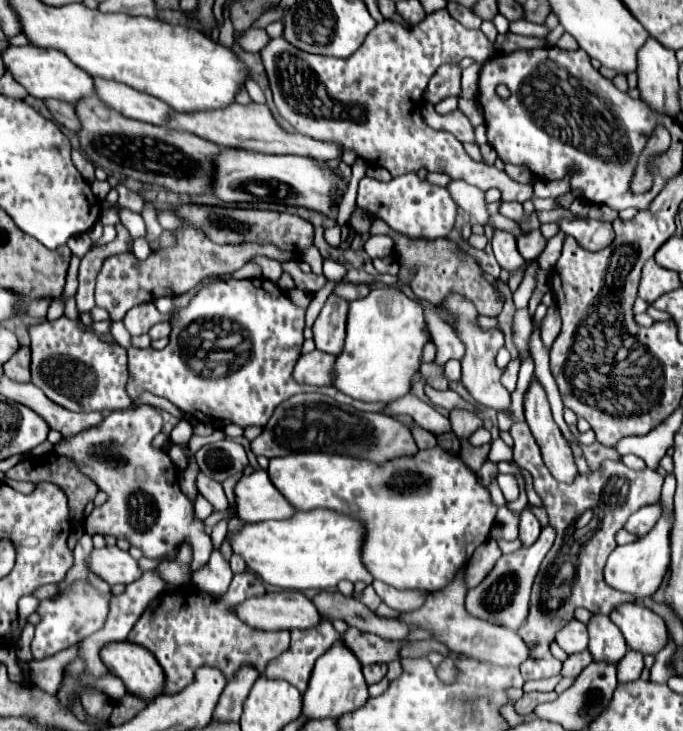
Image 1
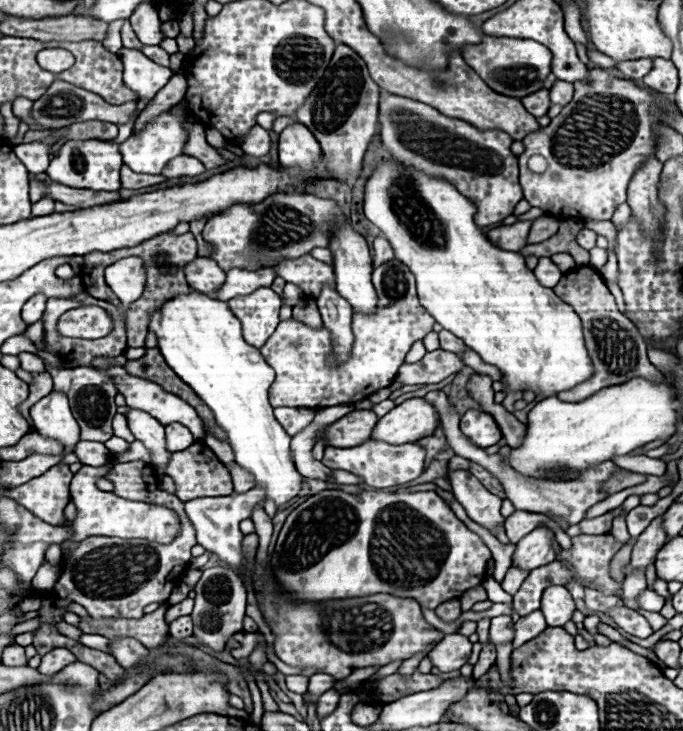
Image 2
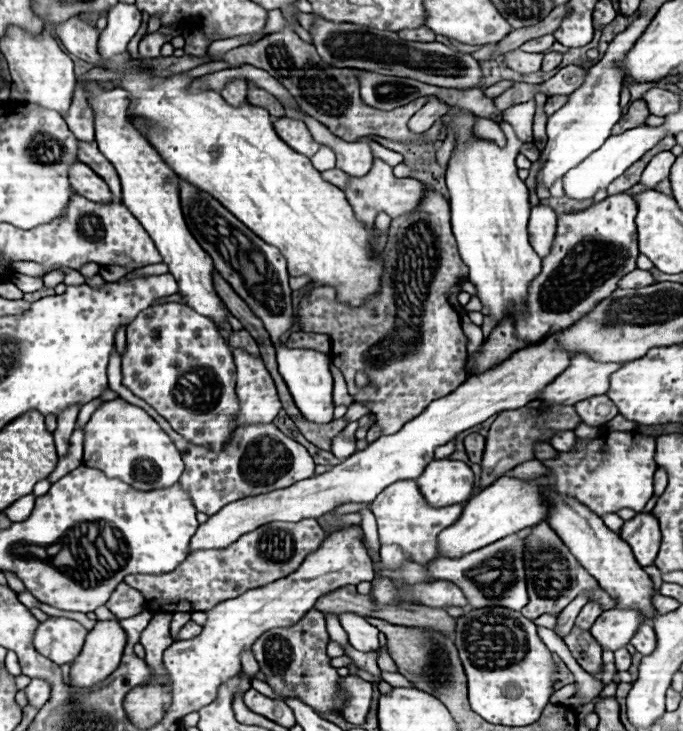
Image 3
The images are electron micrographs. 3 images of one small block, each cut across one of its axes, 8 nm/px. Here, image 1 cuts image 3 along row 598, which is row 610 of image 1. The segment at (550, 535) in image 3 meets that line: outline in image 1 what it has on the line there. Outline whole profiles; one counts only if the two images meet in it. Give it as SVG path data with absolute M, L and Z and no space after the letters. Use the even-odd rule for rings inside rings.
M512 426L510 434L514 438L514 462L532 474L534 490L540 496L544 510L548 512L548 520L558 534L552 550L540 564L532 586L530 614L518 630L532 650L532 658L520 666L520 672L524 680L538 680L560 674L562 662L550 654L548 644L554 640L556 632L574 618L574 608L584 606L590 612L610 614L620 602L630 600L626 594L606 586L602 570L610 552L618 546L614 540L616 532L624 528L626 518L640 510L640 506L656 504L660 500L664 478L648 468L636 472L622 462L606 460L600 470L580 474L574 484L560 484L544 466L530 428Z

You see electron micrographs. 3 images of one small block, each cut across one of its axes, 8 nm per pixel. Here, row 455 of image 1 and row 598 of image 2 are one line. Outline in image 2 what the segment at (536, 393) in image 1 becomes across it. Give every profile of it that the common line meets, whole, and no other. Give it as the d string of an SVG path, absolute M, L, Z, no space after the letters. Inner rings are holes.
M548 586L542 594L540 610L548 626L564 626L572 618L576 606L570 592L564 586Z

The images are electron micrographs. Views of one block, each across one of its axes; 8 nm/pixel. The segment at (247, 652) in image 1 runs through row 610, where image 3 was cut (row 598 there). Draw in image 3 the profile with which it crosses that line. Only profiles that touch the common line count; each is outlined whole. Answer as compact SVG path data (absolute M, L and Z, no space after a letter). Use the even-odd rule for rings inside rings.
M300 520L298 524L282 524L270 522L264 524L226 548L210 548L190 552L184 564L174 572L148 576L148 574L128 574L124 582L138 592L142 592L146 600L146 608L150 612L204 612L214 608L224 600L232 600L252 588L266 586L288 574L296 572L304 562L308 552L316 550L318 544L326 538L324 530L316 520Z

